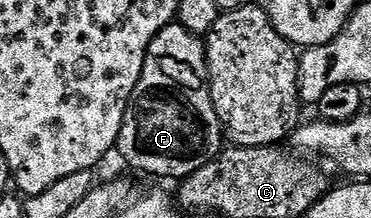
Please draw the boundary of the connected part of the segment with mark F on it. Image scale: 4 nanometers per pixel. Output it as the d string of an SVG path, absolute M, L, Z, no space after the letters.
M178 22L167 24L150 42L132 100L120 127L118 153L132 168L148 176L183 178L202 170L226 147L208 85L205 41Z

